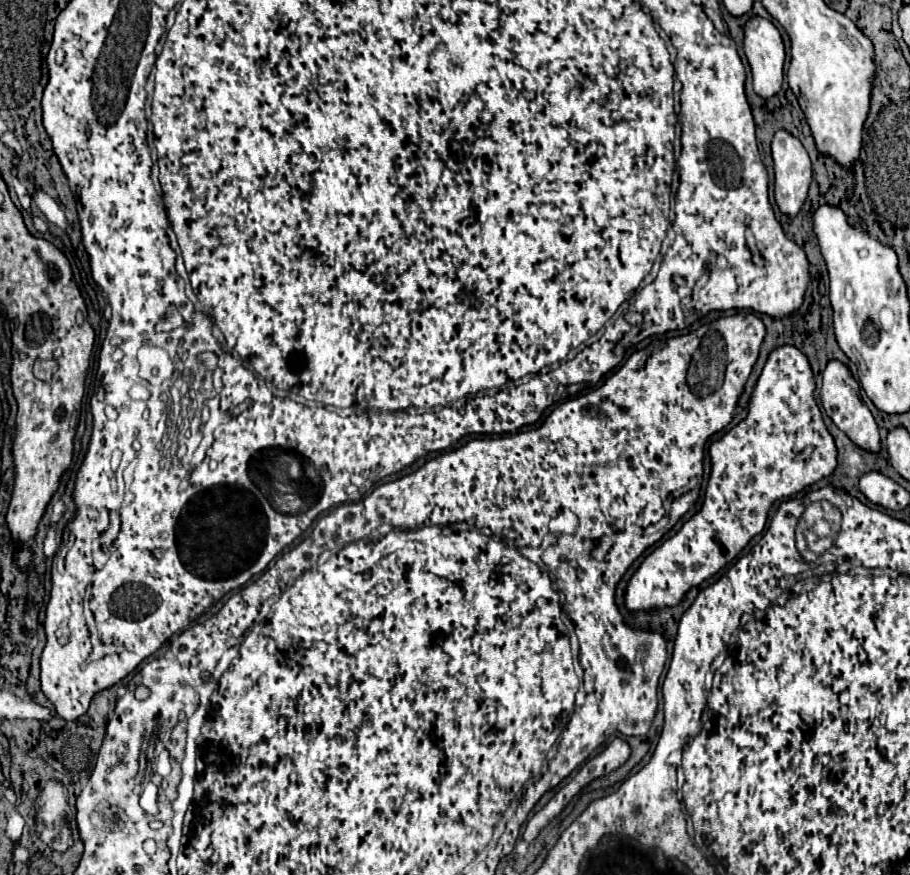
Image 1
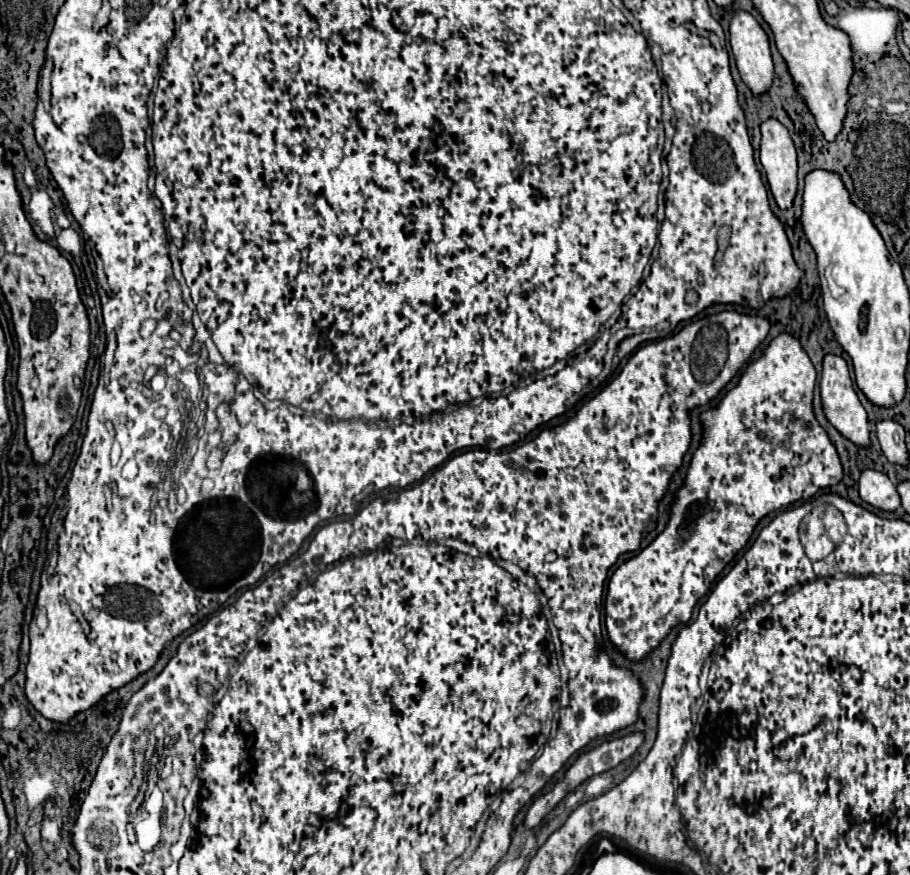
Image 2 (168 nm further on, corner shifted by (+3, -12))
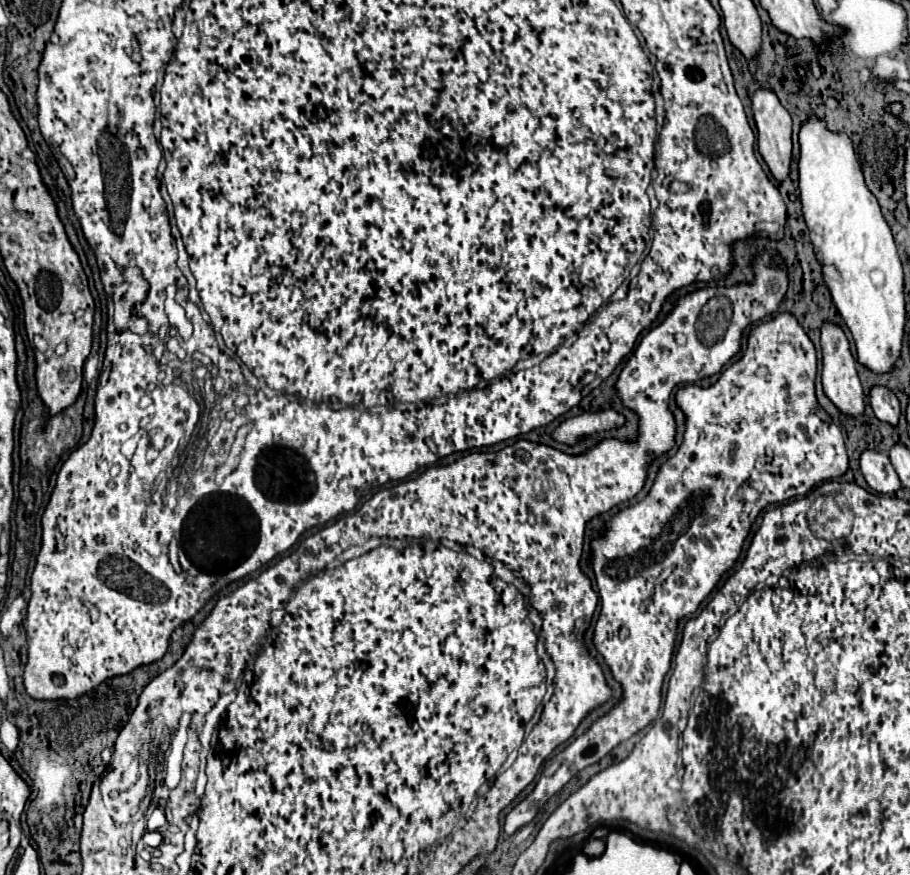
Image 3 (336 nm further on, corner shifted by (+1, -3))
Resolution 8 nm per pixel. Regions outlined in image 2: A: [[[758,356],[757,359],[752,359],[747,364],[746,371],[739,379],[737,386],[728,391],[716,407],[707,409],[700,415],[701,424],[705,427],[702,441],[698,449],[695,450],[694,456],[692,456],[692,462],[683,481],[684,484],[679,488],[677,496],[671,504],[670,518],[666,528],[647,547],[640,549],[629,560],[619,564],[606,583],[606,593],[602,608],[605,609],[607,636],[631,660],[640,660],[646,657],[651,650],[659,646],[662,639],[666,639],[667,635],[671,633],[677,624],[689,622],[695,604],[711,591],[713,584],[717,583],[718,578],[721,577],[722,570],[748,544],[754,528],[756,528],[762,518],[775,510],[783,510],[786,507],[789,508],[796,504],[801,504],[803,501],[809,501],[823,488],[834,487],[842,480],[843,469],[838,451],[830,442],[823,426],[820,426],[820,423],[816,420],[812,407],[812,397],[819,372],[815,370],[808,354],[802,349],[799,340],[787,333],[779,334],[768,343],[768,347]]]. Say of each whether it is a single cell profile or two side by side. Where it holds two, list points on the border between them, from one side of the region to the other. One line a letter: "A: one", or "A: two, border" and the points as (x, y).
A: one

